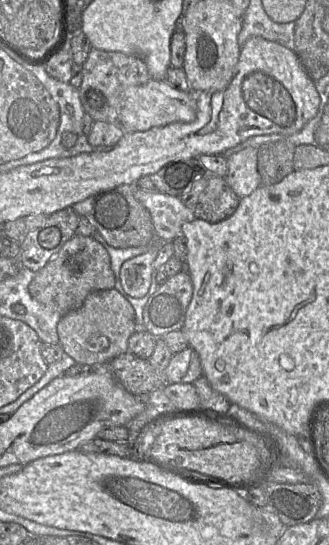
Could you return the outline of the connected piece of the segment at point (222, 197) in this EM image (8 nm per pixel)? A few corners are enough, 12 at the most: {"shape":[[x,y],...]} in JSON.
{"shape":[[207,174],[193,211],[214,224],[233,215],[240,198],[224,177]]}

